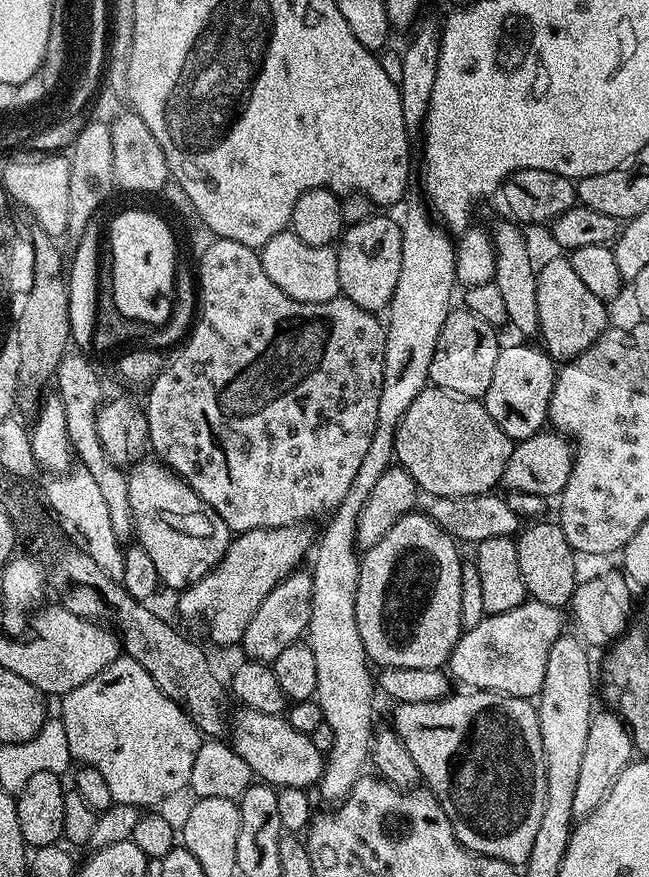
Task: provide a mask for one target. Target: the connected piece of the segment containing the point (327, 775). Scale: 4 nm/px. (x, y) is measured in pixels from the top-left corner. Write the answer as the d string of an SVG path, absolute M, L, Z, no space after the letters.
M410 200L407 201L409 204L404 220L399 221L402 270L398 270L398 286L394 286L392 300L386 309L386 354L382 394L378 398L378 422L358 474L354 476L342 502L331 513L322 538L320 540L319 537L315 545L314 566L310 568L311 614L306 640L317 663L318 686L314 699L322 710L324 722L334 735L334 745L326 754L318 791L323 800L332 806L343 801L363 775L362 768L367 765L371 753L374 731L374 676L370 674L371 667L362 646L354 609L360 573L360 556L356 546L358 515L378 479L393 463L396 431L402 422L402 414L410 410L410 402L418 398L420 391L429 387L430 358L434 358L438 334L442 334L442 326L453 307L452 291L458 288L453 237L437 223L433 213L423 203L420 205L418 201Z

